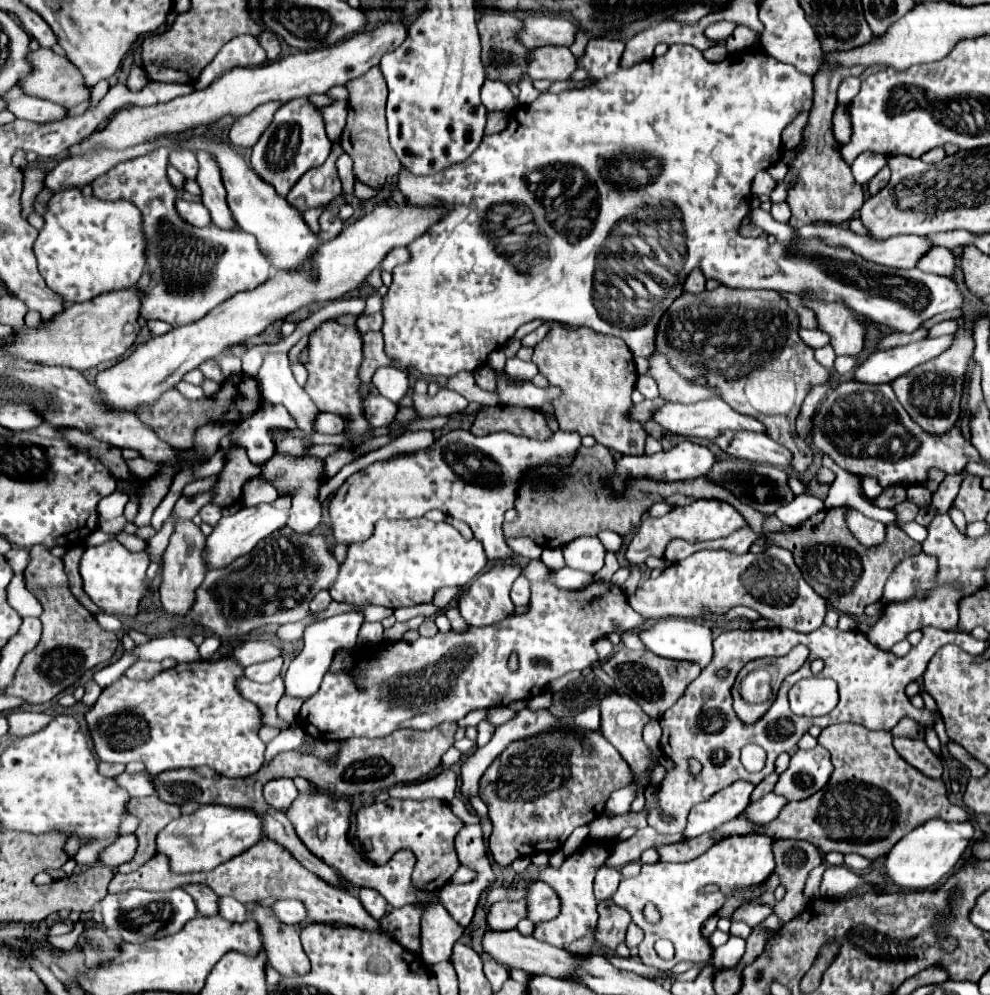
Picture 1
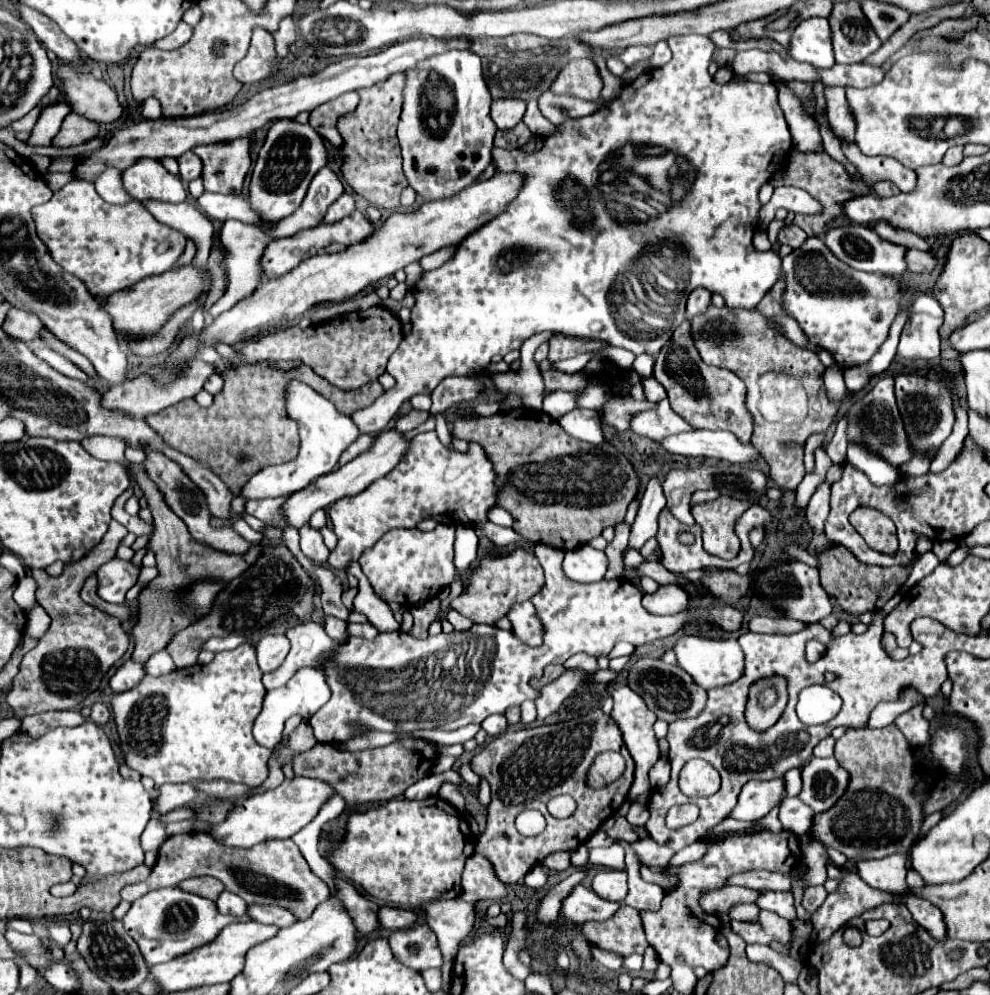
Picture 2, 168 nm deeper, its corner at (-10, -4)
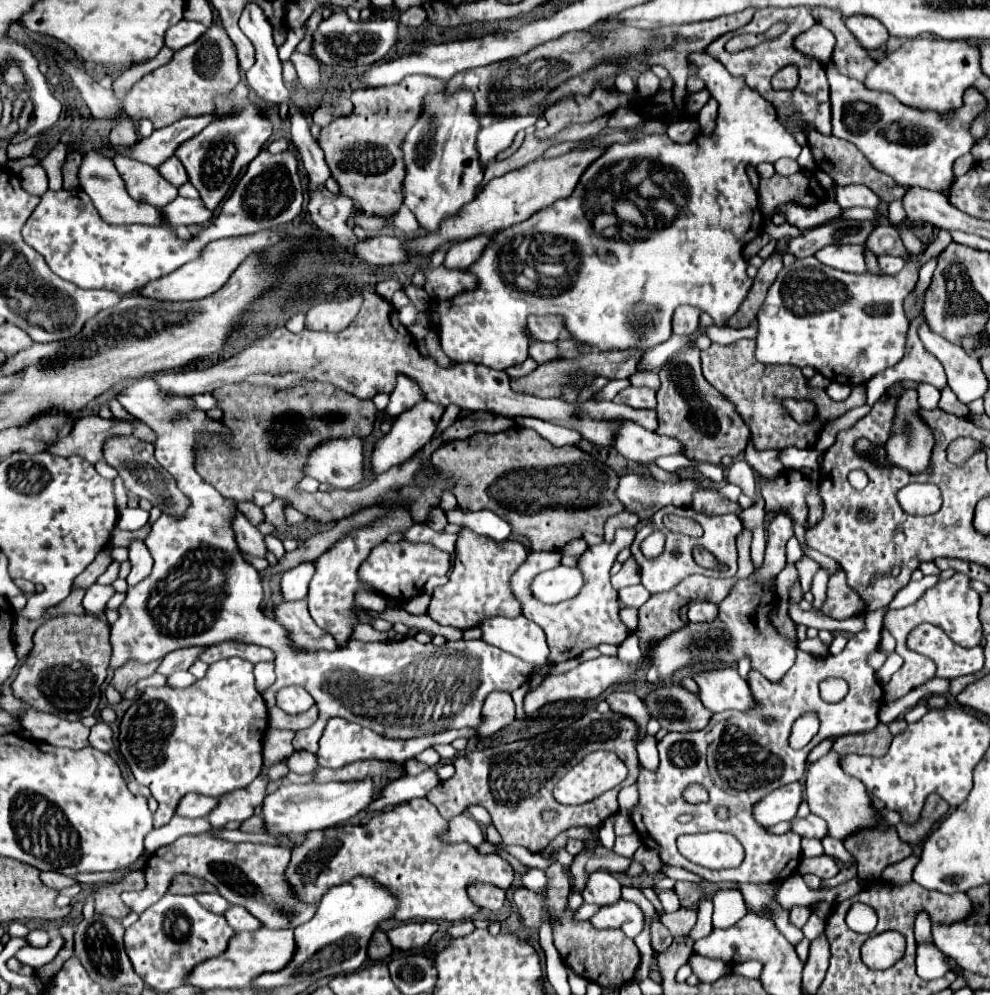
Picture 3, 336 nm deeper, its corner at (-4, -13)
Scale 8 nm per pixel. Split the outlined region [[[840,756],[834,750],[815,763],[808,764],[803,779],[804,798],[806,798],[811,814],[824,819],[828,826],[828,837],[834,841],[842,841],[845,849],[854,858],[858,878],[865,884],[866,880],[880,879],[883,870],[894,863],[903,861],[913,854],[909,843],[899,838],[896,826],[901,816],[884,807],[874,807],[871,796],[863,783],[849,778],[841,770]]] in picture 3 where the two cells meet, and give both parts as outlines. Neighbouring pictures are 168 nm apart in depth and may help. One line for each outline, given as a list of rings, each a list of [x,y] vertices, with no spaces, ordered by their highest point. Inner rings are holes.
[[[834,750],[815,763],[808,764],[806,776],[803,779],[804,798],[806,798],[811,814],[824,819],[828,826],[828,837],[834,841],[844,841],[851,835],[862,830],[888,829],[896,827],[901,822],[901,816],[895,811],[884,807],[874,807],[871,796],[863,783],[858,779],[849,778],[841,770],[840,756]]]
[[[896,827],[862,830],[844,839],[842,844],[853,856],[863,884],[866,880],[880,879],[887,866],[913,854],[911,845],[899,838]]]

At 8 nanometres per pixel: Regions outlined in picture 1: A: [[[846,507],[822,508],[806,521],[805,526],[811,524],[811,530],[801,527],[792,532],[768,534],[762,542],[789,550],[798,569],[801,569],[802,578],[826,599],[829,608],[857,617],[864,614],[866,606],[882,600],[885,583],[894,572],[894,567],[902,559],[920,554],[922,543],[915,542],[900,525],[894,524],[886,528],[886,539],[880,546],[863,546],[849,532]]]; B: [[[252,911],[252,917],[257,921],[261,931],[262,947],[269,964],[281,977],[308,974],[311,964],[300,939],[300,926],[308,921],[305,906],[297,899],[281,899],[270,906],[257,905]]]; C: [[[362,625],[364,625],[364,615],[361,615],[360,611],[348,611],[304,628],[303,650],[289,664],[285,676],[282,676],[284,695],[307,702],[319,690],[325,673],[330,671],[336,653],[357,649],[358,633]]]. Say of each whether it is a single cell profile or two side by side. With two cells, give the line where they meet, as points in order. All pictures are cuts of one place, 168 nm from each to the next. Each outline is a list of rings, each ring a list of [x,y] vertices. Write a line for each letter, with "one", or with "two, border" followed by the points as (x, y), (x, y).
A: one
B: two, border (269, 906), (271, 912), (279, 921), (299, 926)
C: one

